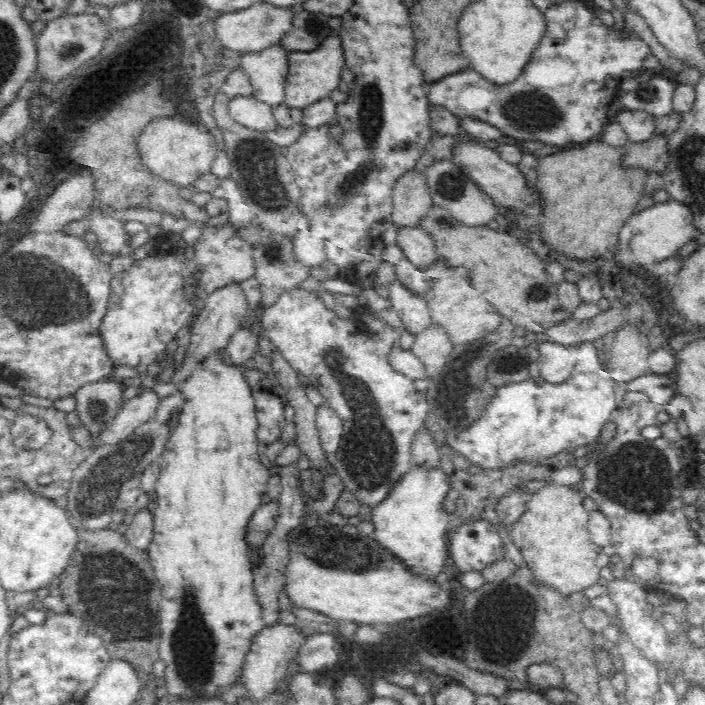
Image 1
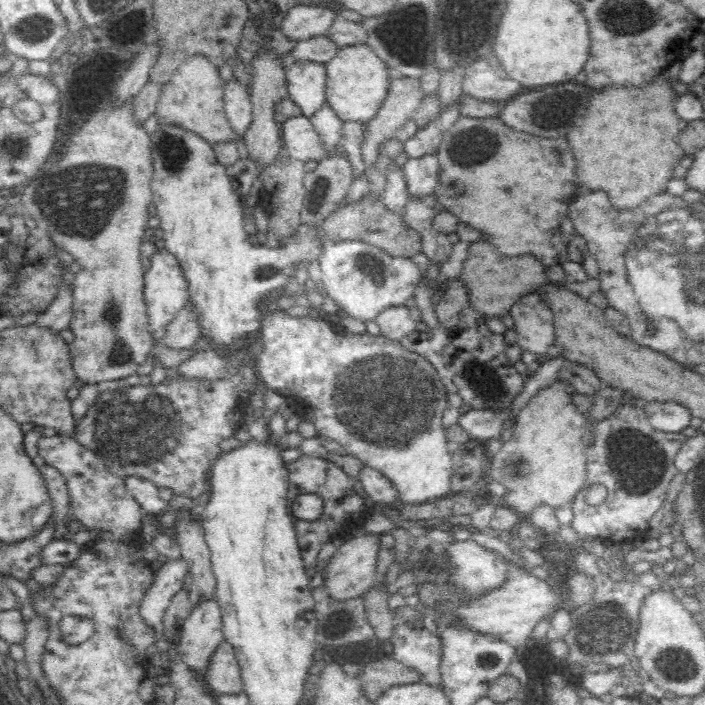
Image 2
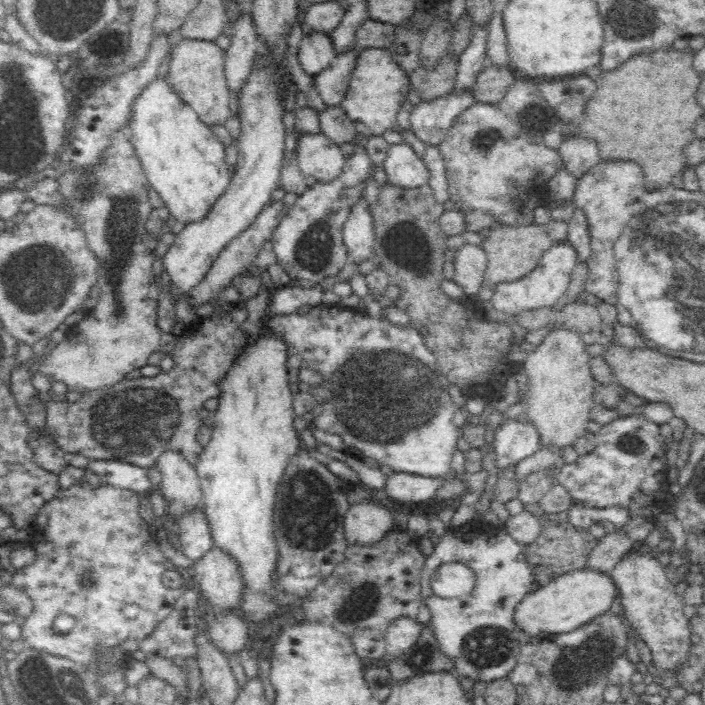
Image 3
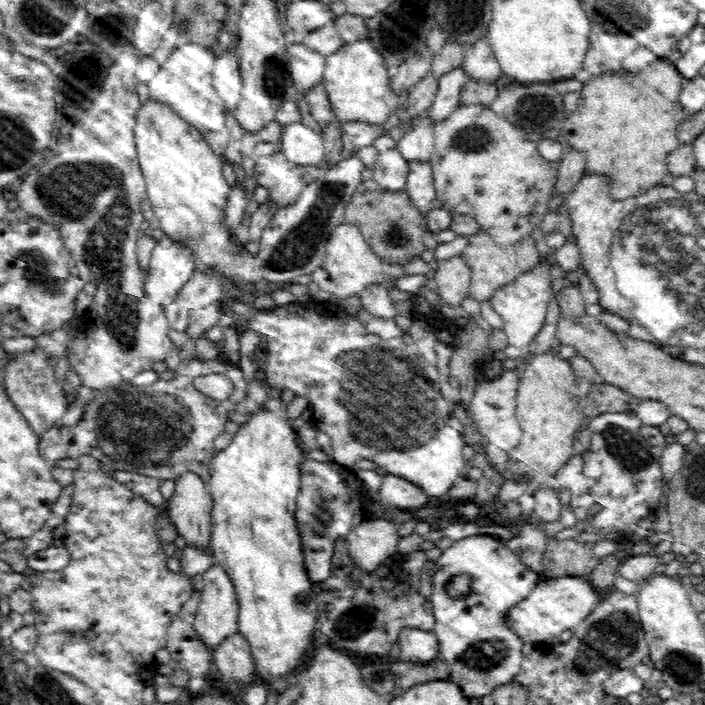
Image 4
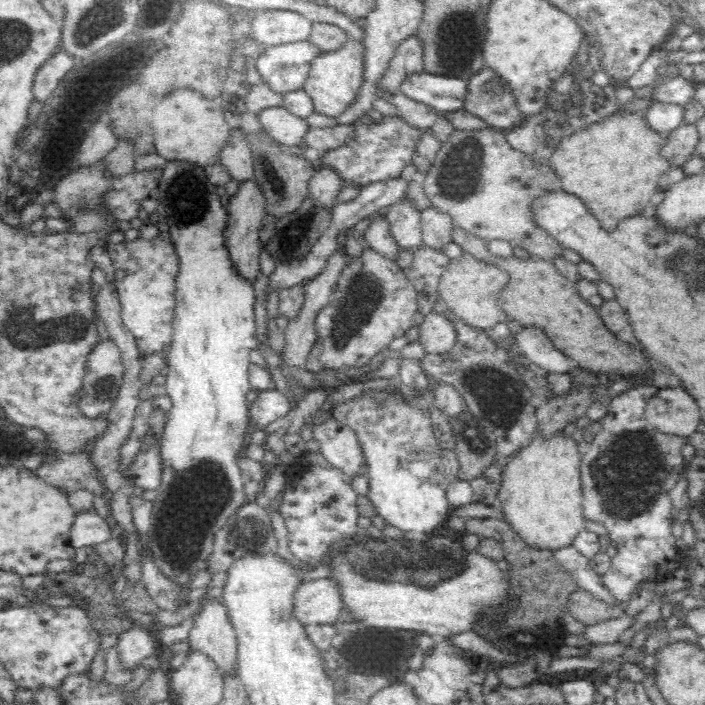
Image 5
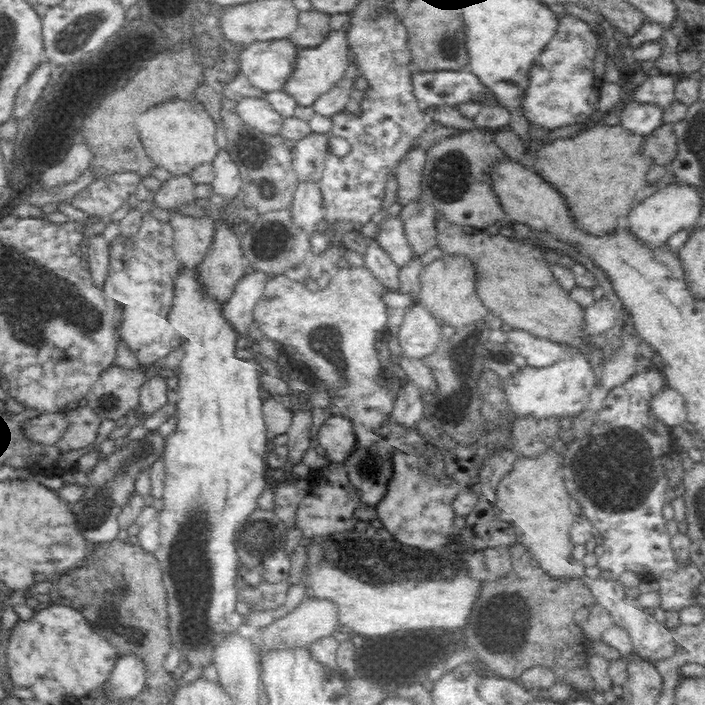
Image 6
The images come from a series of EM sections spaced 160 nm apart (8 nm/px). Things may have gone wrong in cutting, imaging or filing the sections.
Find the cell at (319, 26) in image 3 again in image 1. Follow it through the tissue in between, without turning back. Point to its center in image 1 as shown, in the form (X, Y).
(248, 32)

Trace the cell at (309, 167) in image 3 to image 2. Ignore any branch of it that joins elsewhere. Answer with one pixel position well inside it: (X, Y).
(300, 138)

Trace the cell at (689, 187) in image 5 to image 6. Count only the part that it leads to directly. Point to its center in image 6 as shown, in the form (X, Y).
(676, 206)

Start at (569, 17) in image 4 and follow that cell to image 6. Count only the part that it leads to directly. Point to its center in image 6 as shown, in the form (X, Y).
(506, 30)

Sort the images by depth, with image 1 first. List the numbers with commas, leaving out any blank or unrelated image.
1, 6, 5, 2, 4, 3

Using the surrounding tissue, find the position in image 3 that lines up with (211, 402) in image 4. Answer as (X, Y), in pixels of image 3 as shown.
(202, 398)

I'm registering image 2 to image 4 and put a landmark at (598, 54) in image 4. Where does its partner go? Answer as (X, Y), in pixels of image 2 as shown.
(607, 58)

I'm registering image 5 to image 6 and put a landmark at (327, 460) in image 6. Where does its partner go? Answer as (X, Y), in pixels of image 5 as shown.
(316, 453)

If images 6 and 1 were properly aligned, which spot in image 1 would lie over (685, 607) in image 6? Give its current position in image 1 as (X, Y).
(703, 617)

